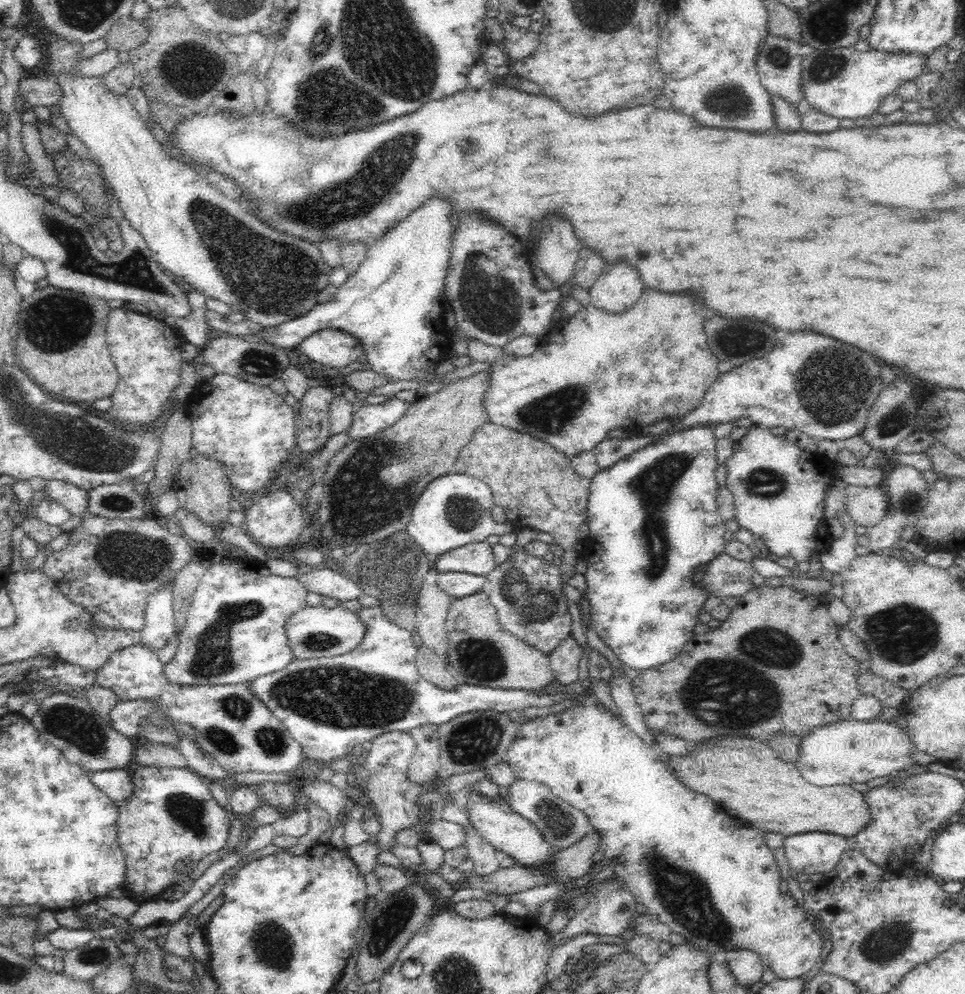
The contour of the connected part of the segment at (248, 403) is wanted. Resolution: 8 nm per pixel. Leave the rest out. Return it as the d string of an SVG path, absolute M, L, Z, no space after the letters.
M215 374L212 378L199 381L194 397L187 402L192 431L191 447L199 454L221 462L229 478L229 486L234 490L254 497L266 492L274 470L286 461L292 450L297 448L296 408L288 406L284 397L268 386L250 384L235 376L223 374Z

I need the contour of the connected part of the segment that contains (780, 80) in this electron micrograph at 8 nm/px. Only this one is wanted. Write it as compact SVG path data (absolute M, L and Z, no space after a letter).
M768 33L760 45L758 56L755 58L758 76L766 90L770 91L772 95L778 94L797 108L803 99L803 94L801 94L801 62L811 50L812 48L804 42Z

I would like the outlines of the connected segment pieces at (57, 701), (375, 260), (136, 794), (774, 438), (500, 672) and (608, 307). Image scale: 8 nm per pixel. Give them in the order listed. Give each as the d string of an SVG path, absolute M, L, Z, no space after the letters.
M56 691L42 700L31 723L52 746L65 755L68 762L90 773L122 769L134 761L134 744L130 737L114 729L108 719L96 713L88 700L75 691Z
M434 196L421 208L412 212L396 226L392 226L384 236L369 245L367 257L346 282L337 288L335 297L326 303L318 303L304 316L288 320L275 327L267 327L256 333L264 343L272 344L276 348L297 347L306 336L318 330L339 330L347 332L356 338L364 349L363 359L367 360L369 368L387 376L391 380L430 380L436 373L422 373L425 369L435 369L443 362L445 353L450 349L451 331L444 323L444 314L448 310L448 299L445 285L449 270L452 250L452 206L446 200Z
M138 768L132 776L134 790L132 796L123 801L116 802L118 805L117 835L118 844L124 853L126 865L125 881L123 890L128 898L136 902L144 903L160 898L168 888L179 888L178 876L182 867L176 865L178 860L189 860L193 871L198 862L212 852L223 853L226 851L228 832L230 832L229 818L232 812L229 808L221 807L210 793L209 784L200 775L191 772L190 768Z
M752 425L746 435L735 441L733 453L726 459L725 466L727 467L725 485L733 494L736 511L734 519L740 525L739 528L759 536L772 554L794 558L798 561L796 570L802 575L807 575L807 571L813 568L810 556L821 555L834 539L824 517L824 498L828 487L836 478L832 471L834 463L818 451L808 453L784 436L774 435L771 429Z
M486 590L453 599L445 624L449 641L446 660L460 673L462 682L474 686L534 691L555 680L546 654L502 630L497 608Z
M626 264L605 266L589 291L590 305L602 312L616 314L632 308L642 296L640 274Z

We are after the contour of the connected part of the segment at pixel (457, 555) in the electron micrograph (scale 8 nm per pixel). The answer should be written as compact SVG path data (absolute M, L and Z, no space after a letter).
M487 541L466 544L441 554L434 562L434 567L440 572L487 576L497 567L492 547Z

